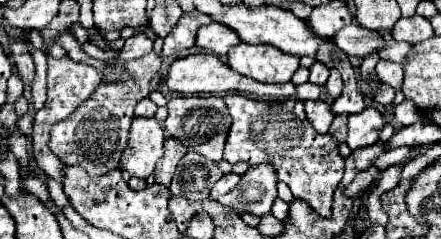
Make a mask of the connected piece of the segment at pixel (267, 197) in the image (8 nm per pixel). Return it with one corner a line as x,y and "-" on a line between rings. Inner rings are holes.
254,165
242,175
240,183
218,201
232,207
236,213
248,211
256,217
264,217
270,213
276,199
276,183
272,165

